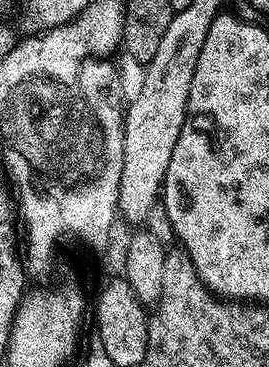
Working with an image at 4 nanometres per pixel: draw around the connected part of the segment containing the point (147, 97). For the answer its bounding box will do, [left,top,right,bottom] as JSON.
[118,25,210,225]

